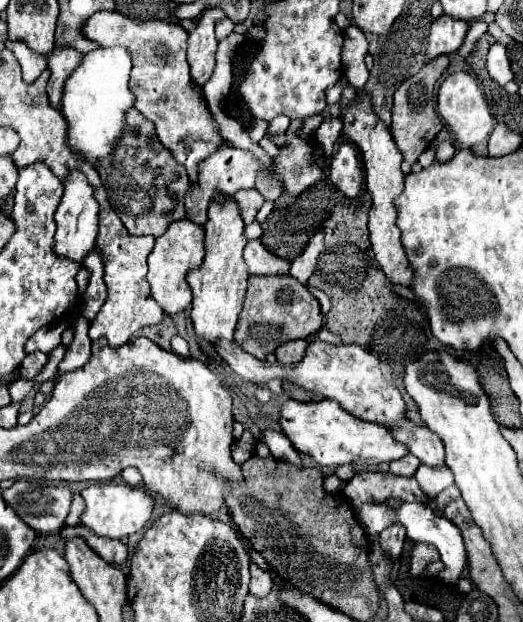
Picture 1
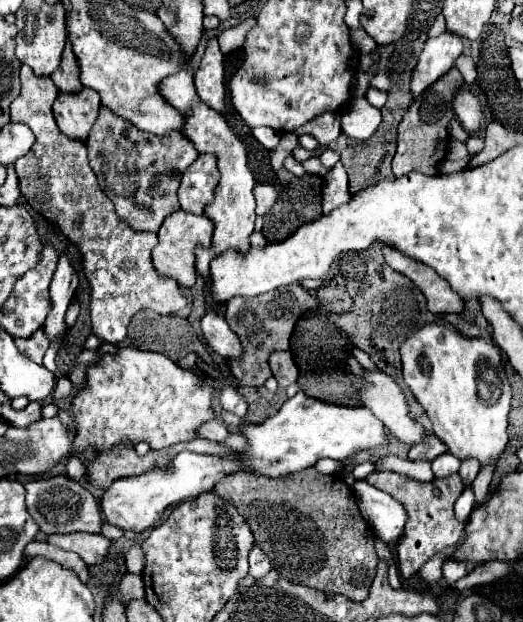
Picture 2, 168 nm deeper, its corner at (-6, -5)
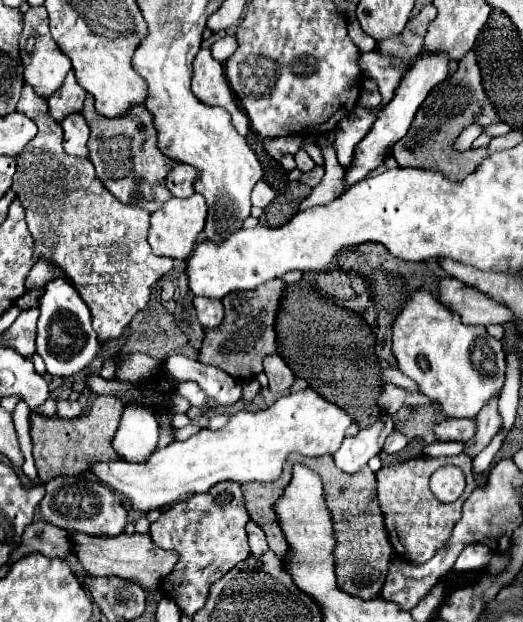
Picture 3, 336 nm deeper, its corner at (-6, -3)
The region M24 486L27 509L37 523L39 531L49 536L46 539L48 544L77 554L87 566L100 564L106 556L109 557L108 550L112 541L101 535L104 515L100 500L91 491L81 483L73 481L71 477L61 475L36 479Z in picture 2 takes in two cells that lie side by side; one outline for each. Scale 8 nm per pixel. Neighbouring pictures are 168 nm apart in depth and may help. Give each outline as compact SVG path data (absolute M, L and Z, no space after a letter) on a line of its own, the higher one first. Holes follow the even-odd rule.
M59 475L36 479L36 481L27 482L24 486L27 509L37 523L40 532L45 535L65 535L77 532L101 534L105 520L100 500L81 483L73 481L71 477Z
M77 532L48 536L46 539L48 544L77 554L87 566L100 564L106 556L109 557L108 550L112 541L101 534Z

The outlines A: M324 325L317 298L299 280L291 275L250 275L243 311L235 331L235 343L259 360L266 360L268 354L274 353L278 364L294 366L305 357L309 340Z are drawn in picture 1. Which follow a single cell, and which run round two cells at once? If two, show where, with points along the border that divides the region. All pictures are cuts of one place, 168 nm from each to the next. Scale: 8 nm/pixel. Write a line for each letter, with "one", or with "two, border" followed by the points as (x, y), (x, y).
A: two, border (308, 340), (305, 338), (291, 339), (281, 344), (273, 352)

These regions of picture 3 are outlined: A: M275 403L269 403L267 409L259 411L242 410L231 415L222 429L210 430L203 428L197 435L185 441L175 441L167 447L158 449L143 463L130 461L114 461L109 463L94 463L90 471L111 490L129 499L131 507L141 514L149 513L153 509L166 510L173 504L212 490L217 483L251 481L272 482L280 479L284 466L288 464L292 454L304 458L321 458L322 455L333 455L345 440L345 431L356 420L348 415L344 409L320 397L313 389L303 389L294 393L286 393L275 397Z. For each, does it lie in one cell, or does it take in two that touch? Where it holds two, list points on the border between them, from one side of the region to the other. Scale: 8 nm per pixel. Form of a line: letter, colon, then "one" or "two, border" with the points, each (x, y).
A: one

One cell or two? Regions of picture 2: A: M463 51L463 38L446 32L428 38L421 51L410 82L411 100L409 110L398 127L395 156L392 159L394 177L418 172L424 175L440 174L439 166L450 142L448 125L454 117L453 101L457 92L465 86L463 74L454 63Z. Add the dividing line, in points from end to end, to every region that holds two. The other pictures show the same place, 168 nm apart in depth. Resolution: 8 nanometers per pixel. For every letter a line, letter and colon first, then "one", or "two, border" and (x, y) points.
A: two, border (453, 67), (434, 81), (417, 98), (412, 100)

